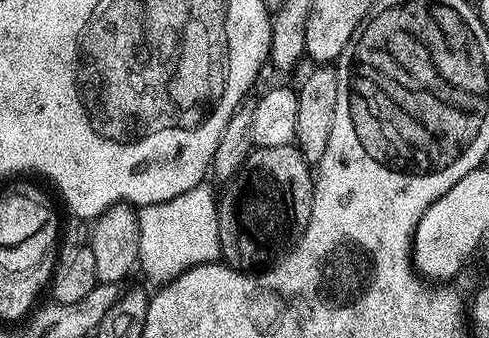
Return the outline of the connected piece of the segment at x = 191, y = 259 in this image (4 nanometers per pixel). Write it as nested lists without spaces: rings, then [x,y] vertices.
[[[204,183],[177,195],[177,199],[165,199],[165,203],[142,206],[139,215],[139,263],[138,268],[151,281],[166,283],[175,281],[185,271],[198,265],[218,262],[221,257],[221,231],[219,230],[219,202],[217,193]]]

